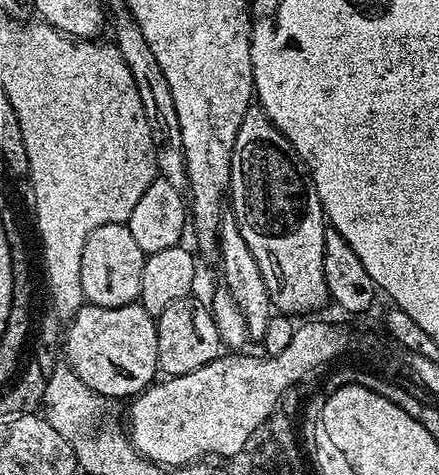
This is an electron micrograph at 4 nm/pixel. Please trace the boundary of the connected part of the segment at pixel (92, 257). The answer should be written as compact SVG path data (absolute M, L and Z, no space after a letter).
M110 223L101 225L101 229L93 229L85 241L85 249L81 249L81 289L84 300L98 307L120 307L136 302L141 293L141 273L146 260L147 256L141 245L137 245L133 233L129 233L126 223Z

